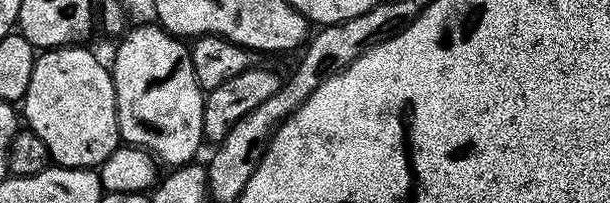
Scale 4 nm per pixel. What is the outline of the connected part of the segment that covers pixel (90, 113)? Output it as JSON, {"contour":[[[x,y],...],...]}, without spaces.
{"contour":[[[81,44],[64,45],[61,49],[48,49],[39,52],[34,58],[34,66],[32,67],[31,78],[28,80],[26,96],[20,101],[20,113],[24,118],[25,124],[33,133],[40,135],[40,140],[44,143],[44,147],[48,147],[50,152],[50,160],[55,166],[63,169],[94,169],[100,167],[108,159],[108,155],[112,155],[115,149],[119,148],[120,138],[118,136],[118,104],[116,103],[116,95],[114,94],[114,79],[109,68],[102,66],[102,61],[94,53],[82,49]]]}

